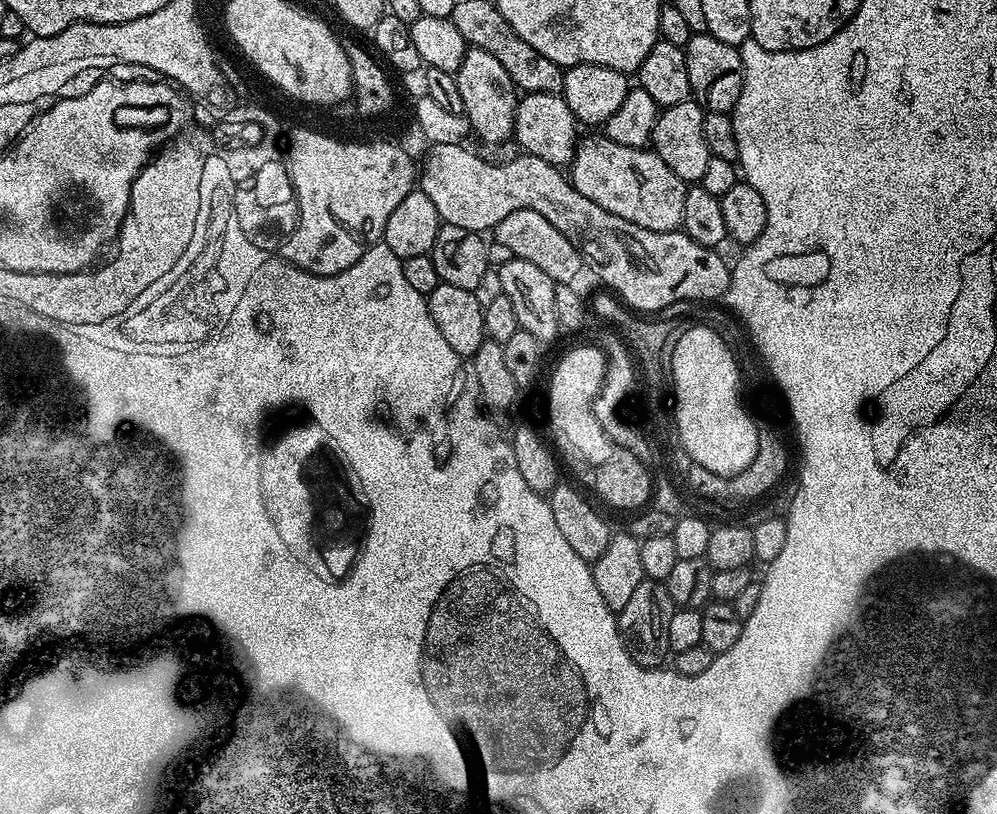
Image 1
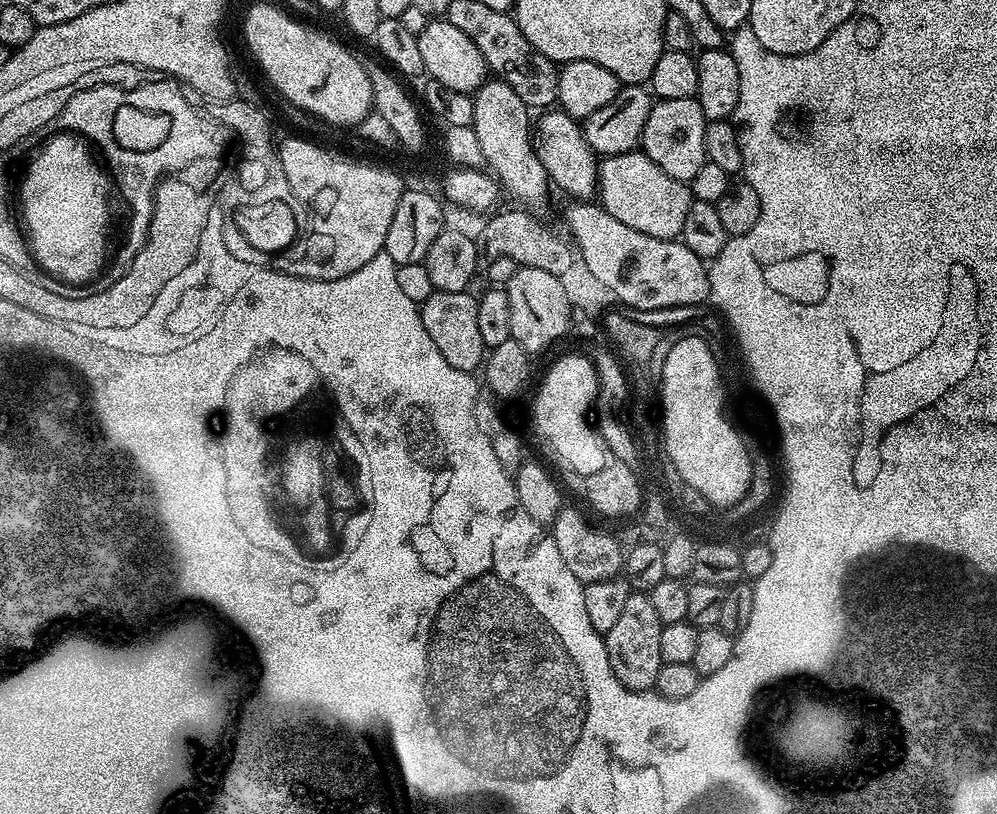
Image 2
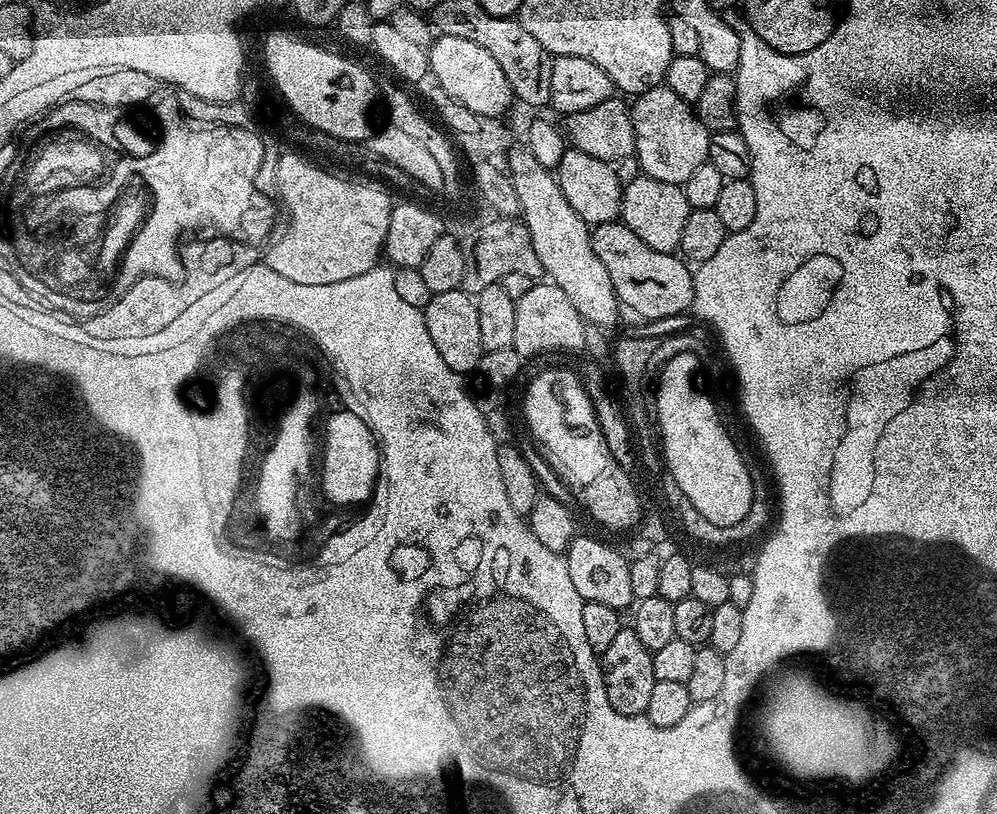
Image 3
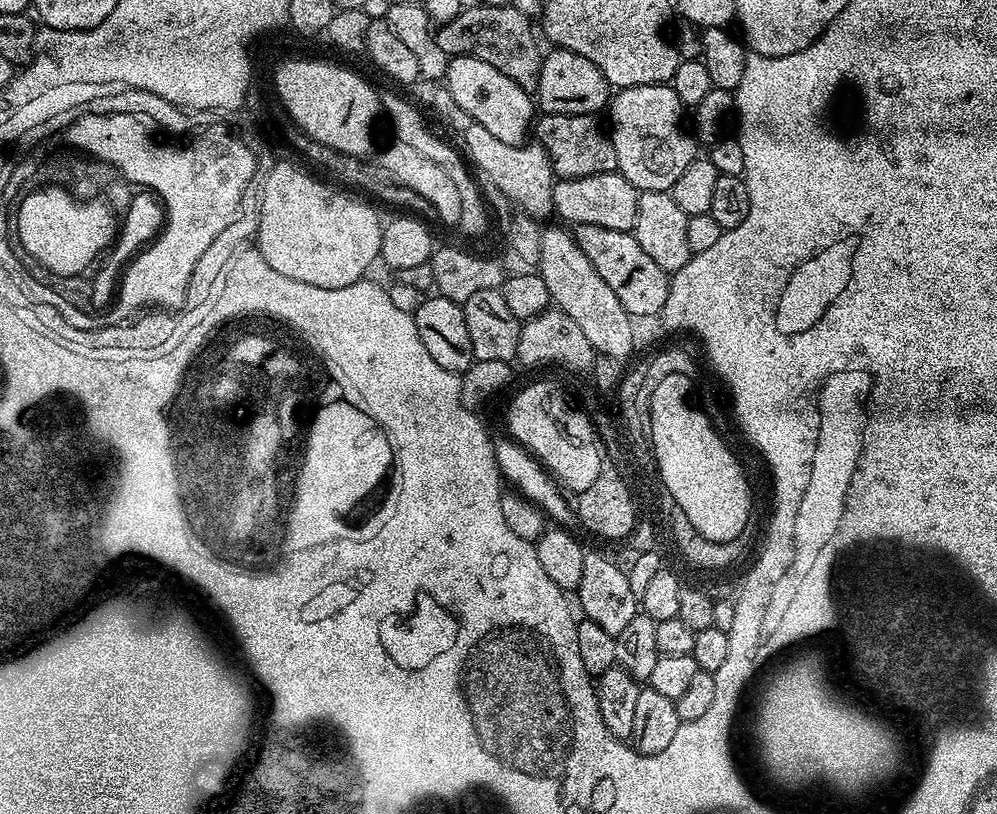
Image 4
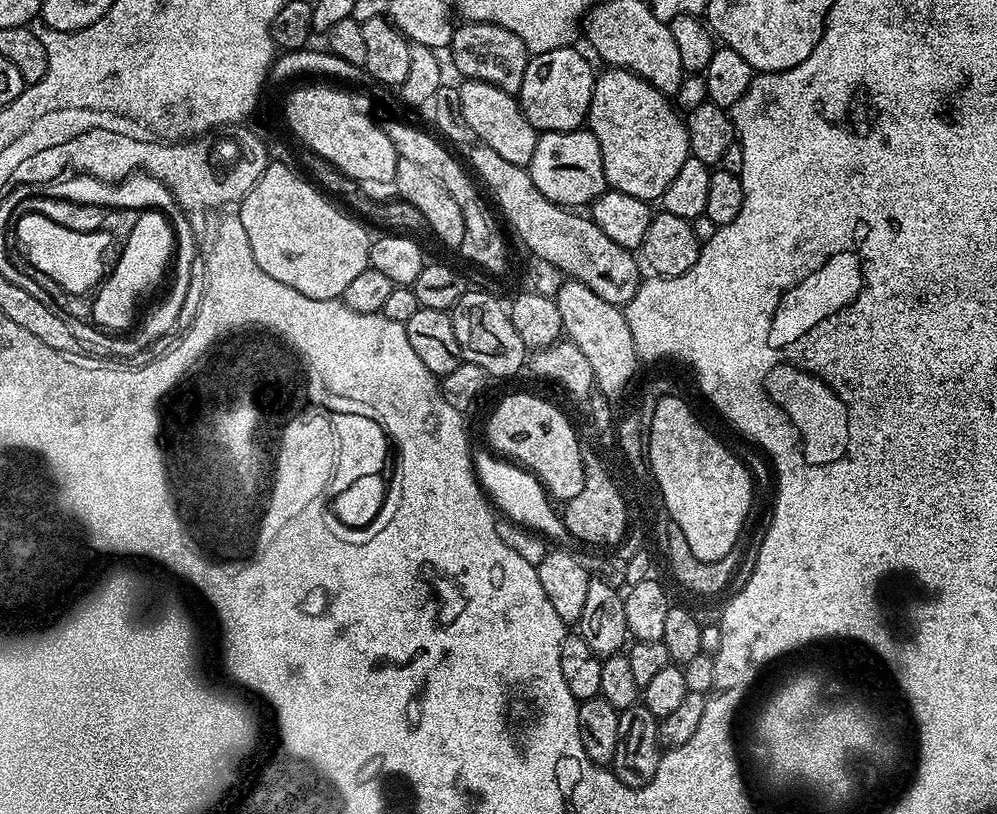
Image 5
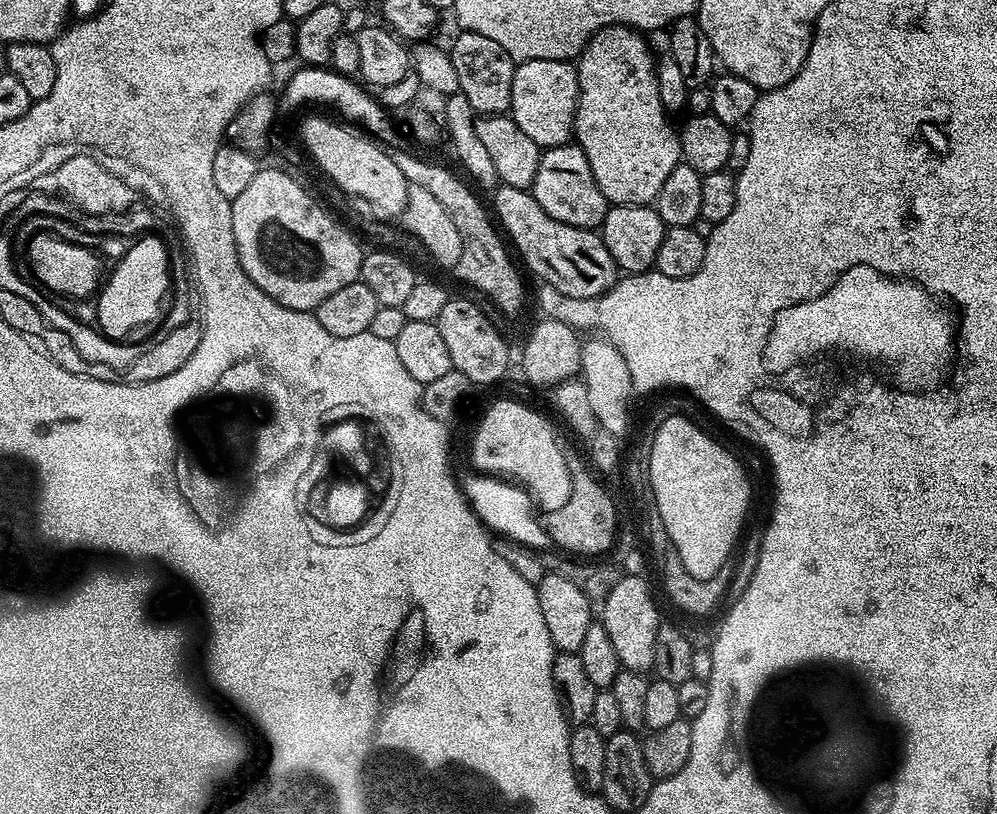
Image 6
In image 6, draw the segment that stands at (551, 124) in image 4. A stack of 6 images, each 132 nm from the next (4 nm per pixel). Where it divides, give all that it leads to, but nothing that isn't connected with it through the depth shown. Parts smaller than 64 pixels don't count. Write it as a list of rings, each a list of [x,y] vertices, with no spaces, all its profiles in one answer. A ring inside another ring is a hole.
[[[575,142],[541,151],[538,174],[534,174],[530,195],[538,202],[541,212],[550,214],[550,218],[558,222],[566,222],[579,228],[599,229],[610,207],[602,190],[598,190],[598,182],[594,182],[594,170],[590,170],[586,154]]]

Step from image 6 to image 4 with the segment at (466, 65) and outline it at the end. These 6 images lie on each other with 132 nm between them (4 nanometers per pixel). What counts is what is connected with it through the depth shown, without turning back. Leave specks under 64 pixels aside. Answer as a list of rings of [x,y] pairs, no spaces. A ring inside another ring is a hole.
[[[478,2],[473,8],[464,8],[452,21],[440,24],[435,29],[436,41],[449,58],[469,56],[482,58],[494,70],[502,70],[510,82],[518,82],[522,90],[535,94],[538,90],[538,78],[542,70],[542,51],[536,45],[536,36],[532,33],[533,21],[522,10],[511,3],[502,6],[490,6]]]

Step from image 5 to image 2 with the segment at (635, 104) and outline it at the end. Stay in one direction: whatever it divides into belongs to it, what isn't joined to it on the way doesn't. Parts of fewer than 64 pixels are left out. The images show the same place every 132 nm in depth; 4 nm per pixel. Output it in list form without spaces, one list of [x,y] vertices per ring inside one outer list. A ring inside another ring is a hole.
[[[670,98],[669,100],[656,100],[650,110],[650,116],[646,118],[646,126],[642,130],[640,148],[654,162],[654,166],[662,166],[666,174],[675,180],[691,182],[694,174],[698,174],[698,169],[704,165],[704,125],[706,121],[702,114],[702,106],[695,98]]]

